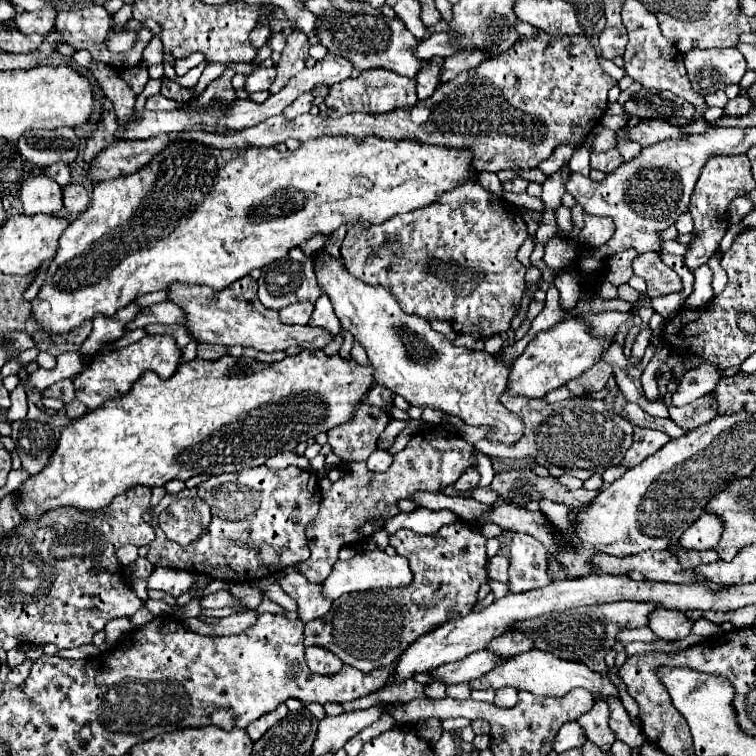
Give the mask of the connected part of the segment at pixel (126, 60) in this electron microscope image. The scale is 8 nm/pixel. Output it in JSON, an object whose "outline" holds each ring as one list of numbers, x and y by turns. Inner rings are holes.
{"outline":[[82,7,82,9,74,9,74,11,60,11,58,17,56,17,56,29,60,29,60,33,64,35,64,41,70,43,76,51,80,49,86,49,90,51,92,59,96,61,102,61,110,67,116,67,116,69,128,69,128,67,136,67,140,65,142,61,142,49,147,46,153,35,148,28,142,28,142,35,137,35,136,43,132,47,132,51,126,51,126,53,112,53,106,49,104,41,106,41,109,28,112,26,113,16,106,13,104,7]]}

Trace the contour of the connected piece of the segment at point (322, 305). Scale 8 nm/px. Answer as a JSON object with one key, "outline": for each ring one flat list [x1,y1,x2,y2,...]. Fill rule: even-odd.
{"outline":[[322,295,318,301,316,301,316,309,314,309,314,313,312,313,312,319,308,321,308,325,312,325,312,327,322,327,322,329,326,329,328,333,332,333,332,335,336,335,336,333,340,333,340,321,338,321,338,317,334,315,334,309,332,309,332,303,330,303,330,299,326,297,326,295]]}

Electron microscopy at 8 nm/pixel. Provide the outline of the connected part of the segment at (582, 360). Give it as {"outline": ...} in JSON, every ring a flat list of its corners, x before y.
{"outline":[[572,317,572,319,556,323,552,329,538,333,512,365,508,375,508,385,506,385,508,395,542,399,548,391,566,385,568,381,580,377,584,369,598,363,610,343,612,341,608,339,596,339,588,335,588,327,580,317]]}

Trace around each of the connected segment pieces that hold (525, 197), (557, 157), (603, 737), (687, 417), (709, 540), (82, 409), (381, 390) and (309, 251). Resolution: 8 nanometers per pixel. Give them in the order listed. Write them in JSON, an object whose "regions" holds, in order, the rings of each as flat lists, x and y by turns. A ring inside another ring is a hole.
{"regions":[[[503,192,503,199,511,203,512,205,521,208,526,207,528,209,543,213,544,204,540,198,528,195,526,192,521,194]],[[560,145,560,147,556,147,554,153,552,153,552,157,550,157,548,161,542,161,542,163,540,163,540,169,542,169,546,175,556,173,562,165,566,165,566,163,570,161,574,149,576,149,576,145]],[[596,701,594,707,578,719,578,723,580,723,580,725,584,727,584,731,588,733,588,739,590,739,596,747,600,745,600,749,606,749,608,745,612,745,612,743,616,741,616,739,614,739,614,733,612,733,610,727,608,727,608,715,610,715,608,705,606,705,604,701]],[[708,393,708,395,684,405,684,407,676,407,668,401,668,411,670,411,670,419,678,427,690,431,702,423,712,421,718,415,718,401,716,401,714,393]],[[702,513,680,537,678,545,686,551,702,551,702,549,714,549,716,541,720,539,720,523,714,517,708,517,708,513]],[[74,399,72,403,68,403,68,405,64,407,64,411,66,411,66,415,70,415,72,419,80,419,80,417,84,417,84,415,88,413,88,407,82,405,78,399]],[[374,385,372,387,372,393,368,393,368,397,366,397,366,401,364,403,368,403,368,405,376,405,376,407,386,407,386,409,390,409,394,403,392,403,392,399,394,399,394,393,392,391,388,391,384,385]],[[315,235,308,241,306,241,305,245,301,247,302,251,307,256,314,255,317,251,322,249,324,244,329,240,329,235]]]}

